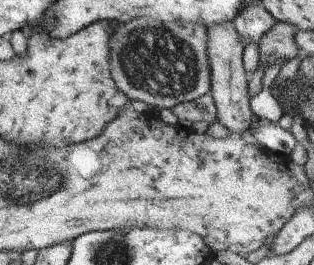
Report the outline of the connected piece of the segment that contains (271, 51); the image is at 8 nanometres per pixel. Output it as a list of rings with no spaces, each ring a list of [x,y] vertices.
[[[276,21],[276,25],[264,35],[259,42],[260,45],[260,65],[270,67],[280,59],[286,59],[286,62],[298,55],[298,47],[296,45],[296,35],[298,29],[290,23],[284,21]]]

